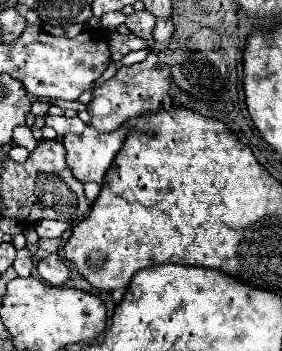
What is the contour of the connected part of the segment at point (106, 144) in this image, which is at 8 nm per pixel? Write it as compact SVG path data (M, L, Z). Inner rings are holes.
M89 125L81 135L67 133L67 137L63 137L63 147L67 151L67 167L73 177L81 183L95 181L103 185L105 173L125 141L125 133L125 127L111 133L97 133Z

